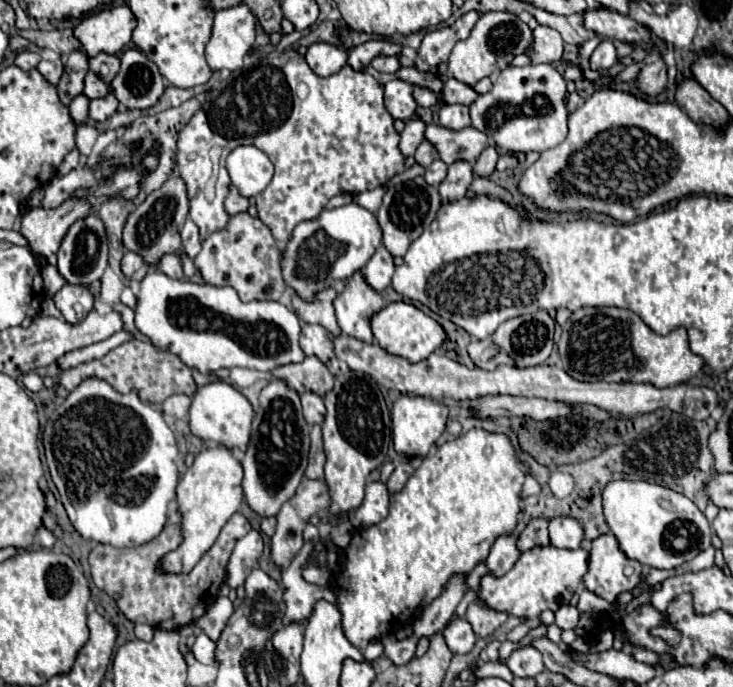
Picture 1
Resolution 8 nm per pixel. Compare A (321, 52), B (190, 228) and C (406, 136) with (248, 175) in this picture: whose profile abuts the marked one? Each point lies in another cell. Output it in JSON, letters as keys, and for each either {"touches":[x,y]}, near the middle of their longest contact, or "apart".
{"A":"apart","B":"apart","C":"apart"}

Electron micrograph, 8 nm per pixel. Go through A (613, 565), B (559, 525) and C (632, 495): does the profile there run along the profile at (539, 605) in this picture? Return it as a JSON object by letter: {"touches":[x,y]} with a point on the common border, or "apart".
{"A":{"touches":[586,569]},"B":{"touches":[564,548]},"C":"apart"}

